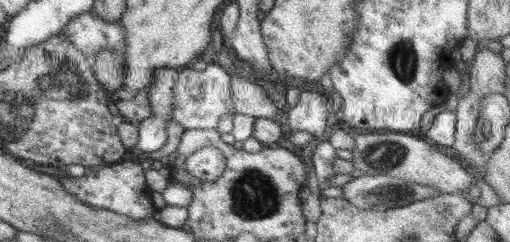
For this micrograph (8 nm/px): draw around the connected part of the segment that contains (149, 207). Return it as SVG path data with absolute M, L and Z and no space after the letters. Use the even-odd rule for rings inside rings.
M138 160L88 167L82 177L58 176L58 178L68 193L97 209L111 210L135 219L156 217L157 210L152 204L152 190L147 185L145 170Z

